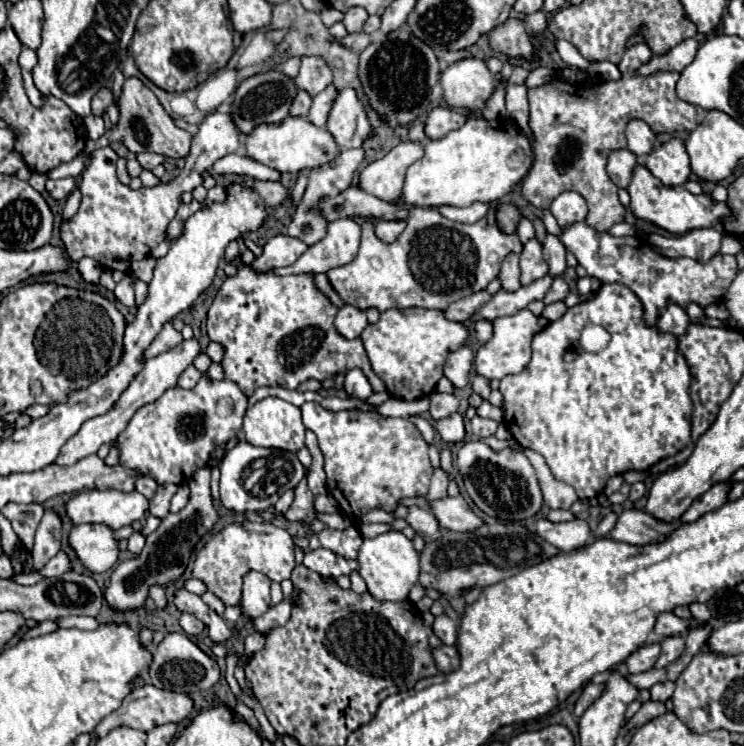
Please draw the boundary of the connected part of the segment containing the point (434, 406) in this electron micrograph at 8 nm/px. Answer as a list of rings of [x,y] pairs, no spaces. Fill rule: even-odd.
[[[432,392],[430,394],[430,414],[434,420],[446,418],[458,410],[458,398],[454,394],[444,394],[444,392]]]

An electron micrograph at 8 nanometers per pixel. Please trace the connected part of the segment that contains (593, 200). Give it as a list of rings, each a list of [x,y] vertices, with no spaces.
[[[636,44],[626,50],[618,64],[622,78],[618,82],[600,82],[594,86],[568,84],[552,80],[540,88],[528,90],[530,128],[534,132],[534,164],[522,182],[524,198],[536,208],[548,208],[550,202],[566,190],[576,190],[588,202],[588,226],[606,232],[612,224],[624,222],[626,208],[620,204],[616,184],[606,174],[608,152],[626,148],[624,128],[628,120],[644,120],[656,134],[694,130],[706,116],[700,106],[678,98],[678,72],[658,72],[648,78],[636,76],[636,68],[648,62],[650,48]]]

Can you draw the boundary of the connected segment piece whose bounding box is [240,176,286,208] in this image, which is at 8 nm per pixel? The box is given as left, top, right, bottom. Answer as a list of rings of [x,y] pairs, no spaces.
[[[240,176],[240,178],[248,188],[254,188],[260,194],[264,204],[274,208],[274,206],[284,202],[286,188],[280,182],[264,182],[264,180],[256,180],[256,178],[250,178],[250,176]]]

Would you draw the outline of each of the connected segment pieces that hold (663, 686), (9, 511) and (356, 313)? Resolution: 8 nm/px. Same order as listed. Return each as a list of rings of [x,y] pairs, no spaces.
[[[658,682],[650,688],[650,696],[652,700],[660,700],[660,702],[666,702],[670,696],[674,694],[674,682]]]
[[[6,504],[2,508],[2,516],[12,522],[14,532],[18,534],[22,546],[30,552],[34,544],[34,532],[44,516],[44,508],[40,504]]]
[[[342,306],[338,310],[334,326],[342,336],[358,338],[362,334],[362,330],[368,326],[368,318],[366,318],[366,312],[356,306]]]

